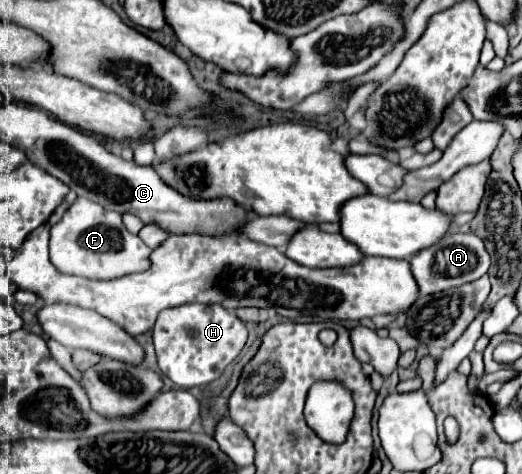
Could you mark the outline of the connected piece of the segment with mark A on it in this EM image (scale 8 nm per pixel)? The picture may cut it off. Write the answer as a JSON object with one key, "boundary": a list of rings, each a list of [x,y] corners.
{"boundary":[[[448,234],[438,244],[418,252],[412,260],[412,274],[420,286],[420,294],[432,294],[474,282],[484,276],[490,268],[490,256],[484,248],[484,242],[474,234]]]}

